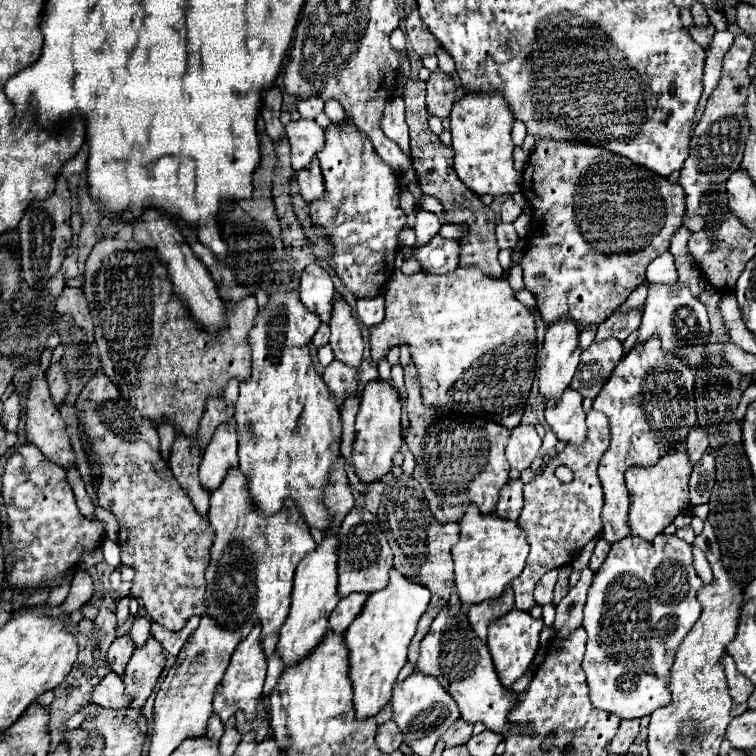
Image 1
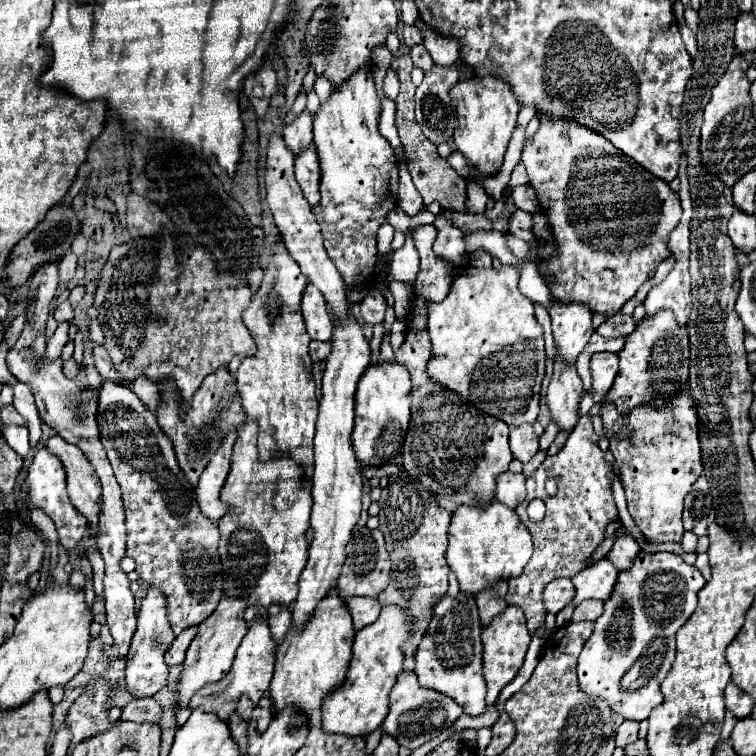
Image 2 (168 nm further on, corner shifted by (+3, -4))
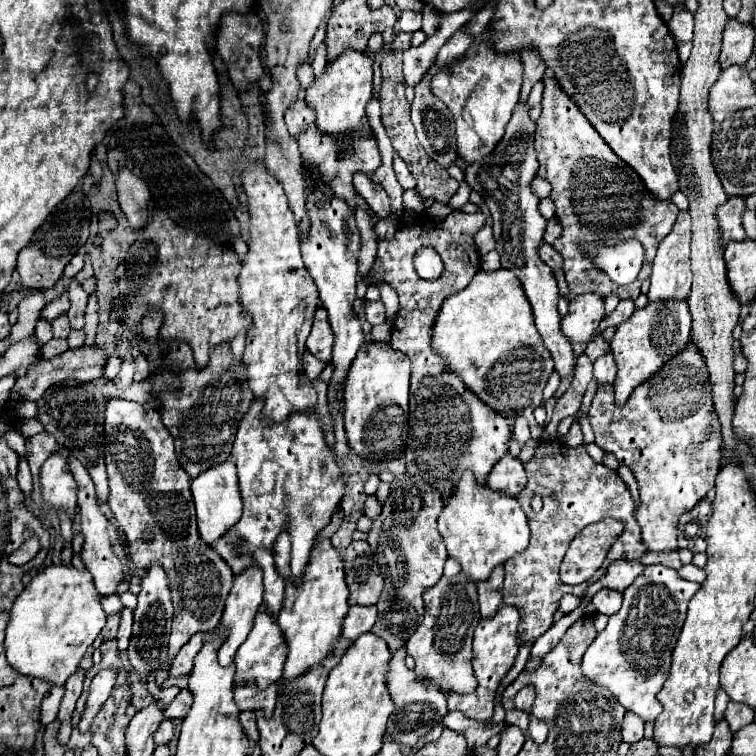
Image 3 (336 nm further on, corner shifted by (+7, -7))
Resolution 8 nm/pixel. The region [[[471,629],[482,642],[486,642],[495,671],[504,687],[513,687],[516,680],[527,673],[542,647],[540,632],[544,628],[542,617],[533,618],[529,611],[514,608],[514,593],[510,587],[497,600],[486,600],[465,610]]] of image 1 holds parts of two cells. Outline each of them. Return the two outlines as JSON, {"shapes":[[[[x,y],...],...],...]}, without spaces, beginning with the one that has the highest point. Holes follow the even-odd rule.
{"shapes":[[[[510,587],[497,600],[486,600],[482,604],[471,605],[465,610],[471,629],[482,642],[487,641],[487,629],[491,622],[507,614],[514,607],[514,593]]],[[[514,607],[507,614],[489,624],[486,646],[488,646],[492,664],[504,687],[513,687],[514,682],[532,667],[533,660],[542,647],[540,632],[543,628],[542,617],[533,618],[529,611]]]]}

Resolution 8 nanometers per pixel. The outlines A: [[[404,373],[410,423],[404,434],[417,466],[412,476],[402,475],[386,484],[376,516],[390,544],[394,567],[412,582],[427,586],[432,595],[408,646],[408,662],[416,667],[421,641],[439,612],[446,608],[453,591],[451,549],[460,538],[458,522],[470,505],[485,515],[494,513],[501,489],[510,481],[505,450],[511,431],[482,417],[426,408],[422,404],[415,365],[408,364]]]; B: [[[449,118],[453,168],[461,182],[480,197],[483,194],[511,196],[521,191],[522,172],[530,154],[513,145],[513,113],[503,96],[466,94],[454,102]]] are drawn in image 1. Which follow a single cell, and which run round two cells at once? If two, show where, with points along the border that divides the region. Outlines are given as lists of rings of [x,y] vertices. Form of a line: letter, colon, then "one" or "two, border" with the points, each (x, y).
A: two, border (413, 475), (423, 492), (432, 515), (441, 523), (449, 521), (457, 523)
B: two, border (514, 146), (511, 152), (513, 166), (521, 173)

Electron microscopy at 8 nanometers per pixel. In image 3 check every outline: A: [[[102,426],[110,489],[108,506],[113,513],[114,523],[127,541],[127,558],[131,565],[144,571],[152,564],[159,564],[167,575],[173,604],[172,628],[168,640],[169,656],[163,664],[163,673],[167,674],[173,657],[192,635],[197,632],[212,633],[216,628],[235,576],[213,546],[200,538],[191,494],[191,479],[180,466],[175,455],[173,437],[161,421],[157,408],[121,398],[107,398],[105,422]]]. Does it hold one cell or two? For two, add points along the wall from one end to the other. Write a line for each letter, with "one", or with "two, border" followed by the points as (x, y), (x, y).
A: one

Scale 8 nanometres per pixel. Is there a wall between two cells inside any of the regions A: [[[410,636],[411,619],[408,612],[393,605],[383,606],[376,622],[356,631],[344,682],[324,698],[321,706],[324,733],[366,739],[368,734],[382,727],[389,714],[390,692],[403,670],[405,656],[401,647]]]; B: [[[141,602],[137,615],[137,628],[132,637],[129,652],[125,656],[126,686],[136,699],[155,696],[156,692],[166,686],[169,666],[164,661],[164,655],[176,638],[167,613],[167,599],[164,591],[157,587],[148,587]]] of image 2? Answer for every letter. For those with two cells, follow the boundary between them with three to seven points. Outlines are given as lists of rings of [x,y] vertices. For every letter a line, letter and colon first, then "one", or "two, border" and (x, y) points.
A: one
B: one

